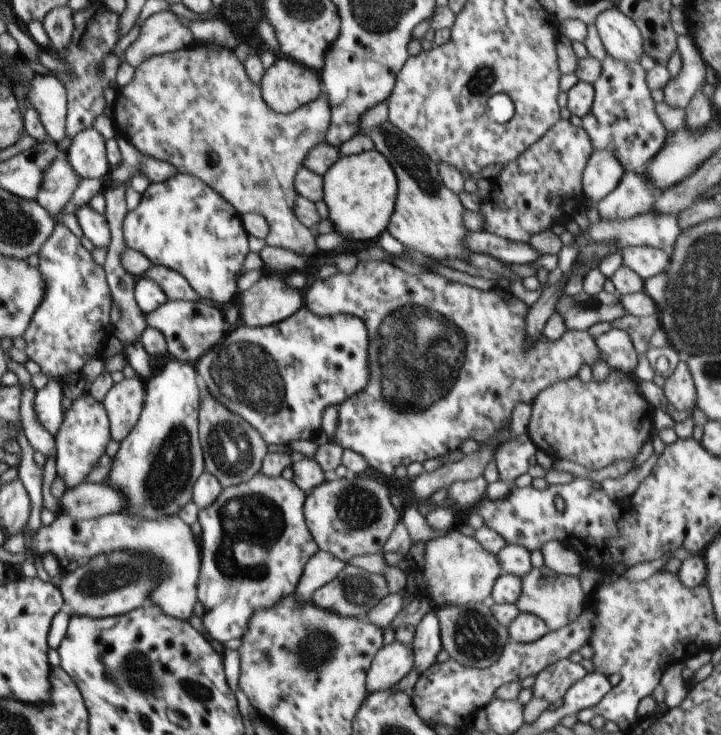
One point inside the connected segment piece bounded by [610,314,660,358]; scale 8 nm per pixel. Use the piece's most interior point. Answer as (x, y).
(640, 328)

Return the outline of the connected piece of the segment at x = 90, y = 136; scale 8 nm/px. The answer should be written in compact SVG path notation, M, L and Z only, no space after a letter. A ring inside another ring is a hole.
M94 127L81 130L73 136L66 153L80 178L99 179L112 170L107 159L105 139Z

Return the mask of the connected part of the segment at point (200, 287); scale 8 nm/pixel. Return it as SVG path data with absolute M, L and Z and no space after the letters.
M176 173L160 183L152 183L143 192L142 201L123 220L123 237L128 248L141 252L153 265L164 265L181 274L201 296L214 300L220 308L228 306L239 294L237 278L242 274L243 262L250 249L248 234L241 215L220 194L208 188L202 180L188 173Z

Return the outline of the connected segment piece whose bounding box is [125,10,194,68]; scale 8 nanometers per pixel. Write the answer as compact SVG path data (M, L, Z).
M160 11L143 22L138 38L125 50L125 60L134 68L154 55L163 55L194 45L193 34L172 11Z

